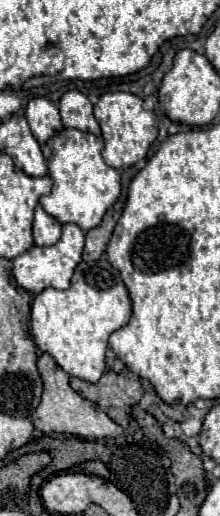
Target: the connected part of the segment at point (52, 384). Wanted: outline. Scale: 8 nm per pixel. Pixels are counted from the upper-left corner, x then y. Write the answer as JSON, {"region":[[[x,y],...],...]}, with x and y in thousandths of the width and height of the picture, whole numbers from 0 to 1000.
{"region":[[[186,684],[168,696],[168,711],[195,734],[195,773],[168,785],[168,793],[132,804],[159,831],[186,839],[305,839],[305,843],[359,843],[386,851],[468,851],[468,847],[541,847],[559,831],[486,808],[432,781],[395,777],[359,762],[341,762],[314,750],[314,727],[241,700],[223,684]]]}

